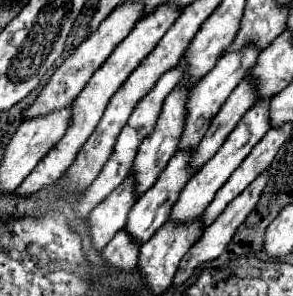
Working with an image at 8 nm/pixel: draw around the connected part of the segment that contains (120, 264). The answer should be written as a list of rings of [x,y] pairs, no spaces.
[[[118,232],[102,250],[102,260],[116,272],[128,272],[136,266],[140,244],[136,244],[126,232]]]

